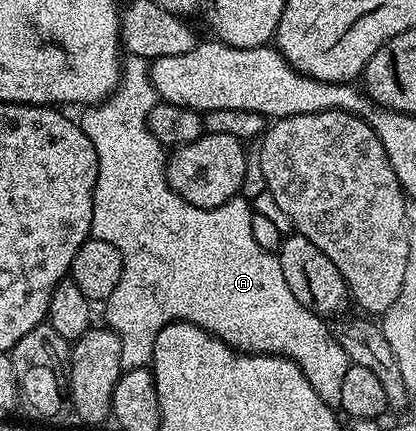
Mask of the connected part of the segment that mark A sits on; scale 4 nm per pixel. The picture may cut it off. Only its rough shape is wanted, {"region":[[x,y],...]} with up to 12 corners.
{"region":[[150,60],[79,115],[122,368],[191,323],[299,365],[340,408],[349,355],[256,244],[240,195],[165,180]]}

